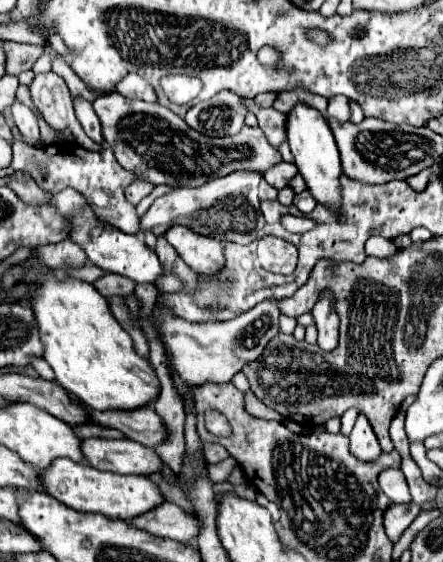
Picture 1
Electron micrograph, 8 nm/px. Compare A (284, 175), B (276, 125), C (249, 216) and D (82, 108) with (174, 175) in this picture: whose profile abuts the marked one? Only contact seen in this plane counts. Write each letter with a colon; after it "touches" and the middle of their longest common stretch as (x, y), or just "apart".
A: touches (272, 165)
B: touches (267, 138)
C: touches (219, 177)
D: touches (99, 123)

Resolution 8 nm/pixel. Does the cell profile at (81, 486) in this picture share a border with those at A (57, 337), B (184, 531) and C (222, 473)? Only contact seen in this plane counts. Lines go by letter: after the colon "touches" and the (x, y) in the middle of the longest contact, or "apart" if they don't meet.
A: apart
B: touches (146, 511)
C: apart

